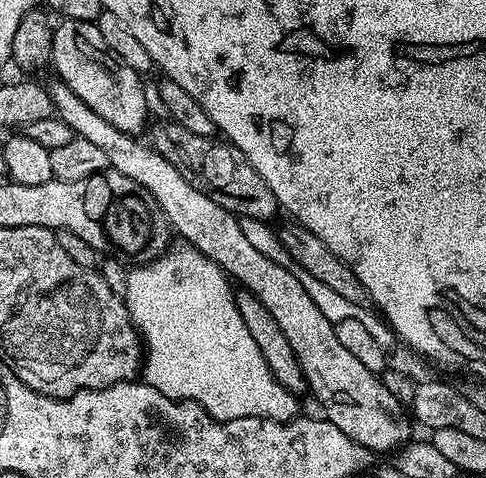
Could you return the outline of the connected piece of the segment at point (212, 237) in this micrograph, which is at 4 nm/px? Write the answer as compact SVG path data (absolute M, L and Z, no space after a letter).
M52 80L46 89L55 117L68 124L76 136L90 140L90 144L98 147L111 169L122 172L122 176L130 176L134 184L142 184L146 192L154 196L160 211L168 219L169 227L175 233L177 230L187 245L221 266L233 283L256 294L258 300L266 304L286 340L290 340L294 356L298 356L310 394L316 397L317 404L324 409L321 410L323 417L334 424L334 428L342 428L350 440L376 454L399 449L413 437L413 423L405 403L390 392L383 377L370 372L370 368L365 368L339 342L333 319L322 312L314 294L312 299L311 292L304 287L305 279L295 269L283 267L258 252L246 240L240 227L241 219L222 208L222 204L214 204L206 192L198 192L198 188L194 188L194 184L190 184L190 180L186 180L186 176L182 176L182 172L178 172L178 168L174 168L174 164L170 164L170 160L166 160L166 156L159 154L147 141L139 142L141 139L137 135L122 132L114 128L114 124L102 120L94 108L89 108L74 96L74 92L70 92L65 82Z

